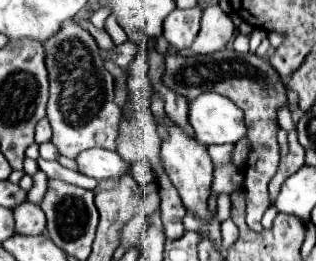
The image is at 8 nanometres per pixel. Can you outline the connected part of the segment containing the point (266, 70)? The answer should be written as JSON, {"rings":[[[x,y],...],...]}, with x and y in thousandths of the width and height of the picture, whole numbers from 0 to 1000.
{"rings":[[[706,188],[668,211],[592,211],[592,203],[554,203],[554,211],[522,211],[522,295],[516,295],[522,326],[535,341],[547,341],[566,364],[585,364],[592,387],[617,379],[623,364],[649,356],[649,349],[680,349],[693,364],[725,372],[769,433],[775,433],[775,479],[782,479],[782,533],[794,548],[794,579],[788,579],[788,609],[775,632],[775,762],[782,762],[782,862],[801,885],[826,885],[826,831],[832,816],[858,793],[858,762],[851,762],[851,732],[845,709],[858,693],[858,678],[877,655],[883,632],[883,556],[877,556],[877,502],[883,464],[877,464],[877,425],[889,410],[915,402],[908,379],[908,326],[889,310],[883,280],[870,280],[870,264],[858,264],[851,234],[813,218],[807,203],[750,203],[737,188]]]}

